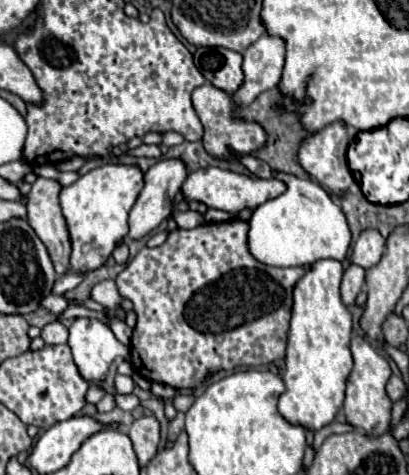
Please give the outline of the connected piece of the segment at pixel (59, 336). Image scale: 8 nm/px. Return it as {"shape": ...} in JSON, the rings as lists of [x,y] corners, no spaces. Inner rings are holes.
{"shape":[[[53,321],[53,323],[47,323],[43,329],[41,329],[41,339],[49,345],[55,345],[55,343],[67,343],[67,327],[61,323],[61,321]]]}

